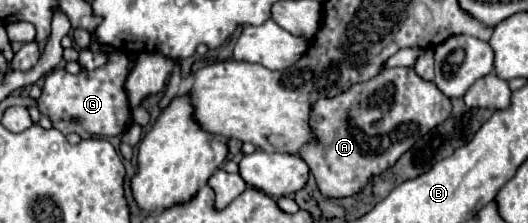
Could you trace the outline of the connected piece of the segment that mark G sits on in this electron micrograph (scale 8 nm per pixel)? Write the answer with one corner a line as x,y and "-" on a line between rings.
110,50
108,64
96,68
94,72
80,70
80,74
70,74
64,68
56,68
46,74
42,96
36,100
40,114
52,120
52,126
62,134
76,132
82,138
92,136
120,136
132,124
132,110
124,90
126,78
130,74
130,60
124,52

